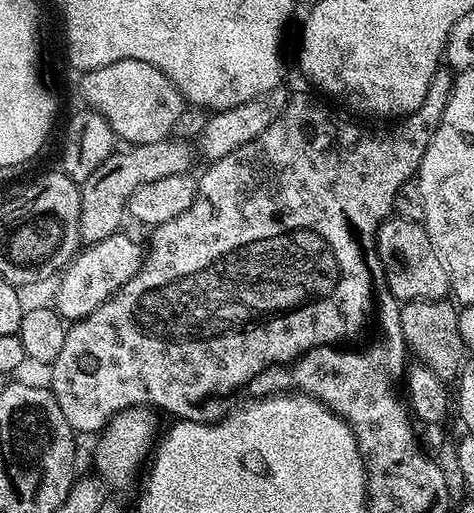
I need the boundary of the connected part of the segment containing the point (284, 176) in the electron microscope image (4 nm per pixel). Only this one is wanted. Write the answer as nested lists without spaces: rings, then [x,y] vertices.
[[[440,67],[429,83],[429,91],[421,107],[417,107],[417,111],[408,117],[384,124],[387,125],[384,129],[370,129],[367,126],[370,124],[360,123],[350,116],[338,117],[330,109],[330,104],[322,105],[311,97],[292,96],[281,116],[273,119],[273,123],[269,123],[269,127],[265,127],[257,139],[210,162],[206,166],[208,169],[198,174],[199,190],[193,199],[193,207],[189,207],[185,215],[177,215],[177,219],[169,219],[169,223],[161,223],[150,230],[151,249],[149,245],[149,252],[137,275],[133,275],[129,283],[125,283],[107,302],[97,307],[93,315],[82,317],[68,328],[61,355],[57,355],[57,359],[49,366],[49,388],[57,399],[57,407],[61,407],[65,419],[69,419],[69,427],[79,435],[95,435],[118,413],[136,407],[164,409],[172,413],[172,418],[181,421],[220,421],[232,412],[234,405],[231,404],[238,399],[239,393],[246,394],[249,390],[252,398],[266,397],[263,384],[250,387],[247,383],[251,377],[255,377],[255,373],[259,373],[259,369],[263,369],[263,365],[275,365],[275,377],[271,377],[271,385],[267,385],[271,395],[274,395],[280,391],[295,391],[295,381],[287,381],[287,373],[295,377],[295,365],[303,369],[303,361],[307,361],[315,349],[351,353],[351,357],[363,357],[363,353],[371,353],[375,349],[375,341],[379,341],[379,333],[383,333],[383,329],[379,329],[379,281],[387,281],[375,237],[379,234],[380,224],[395,213],[397,191],[401,191],[405,182],[418,174],[421,159],[425,159],[425,151],[429,151],[429,143],[433,143],[433,135],[441,123],[441,115],[445,115],[452,84],[452,70]]]

